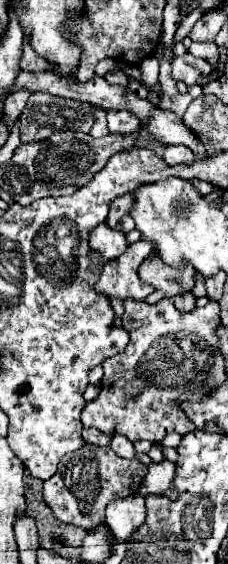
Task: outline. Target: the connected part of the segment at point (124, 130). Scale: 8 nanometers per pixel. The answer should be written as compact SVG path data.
M108 109L106 117L108 117L108 129L110 129L110 133L128 135L128 133L134 133L134 131L140 129L140 121L128 109L120 109L120 111Z

